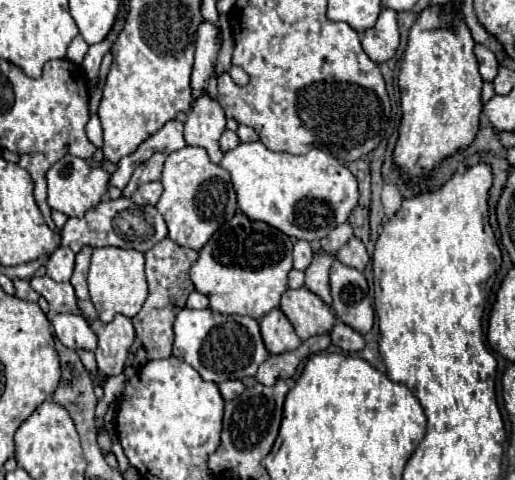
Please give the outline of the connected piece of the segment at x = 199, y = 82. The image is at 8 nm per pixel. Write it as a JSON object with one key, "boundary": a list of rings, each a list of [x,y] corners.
{"boundary":[[[203,23],[197,31],[197,51],[195,51],[195,65],[191,75],[191,89],[193,97],[203,93],[207,89],[209,75],[217,61],[217,29],[211,23]]]}

